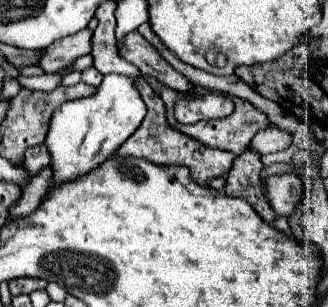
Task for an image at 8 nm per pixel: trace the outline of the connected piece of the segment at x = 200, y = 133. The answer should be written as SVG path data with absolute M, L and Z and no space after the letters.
M151 85L151 87L155 89L155 93L163 99L163 103L165 103L165 107L167 107L167 121L169 121L169 125L175 127L177 131L181 131L181 133L185 133L185 135L189 135L189 137L201 141L203 145L207 145L207 147L211 147L211 149L221 149L221 151L229 151L229 153L241 155L241 153L249 147L253 135L255 135L259 129L263 129L263 127L269 125L267 115L261 113L261 111L257 111L251 103L249 103L249 111L233 111L233 113L231 113L229 117L225 117L225 119L201 121L201 123L195 123L195 125L181 125L181 123L173 117L173 105L175 105L175 101L177 101L177 91L173 91L173 89L165 87L165 85Z

